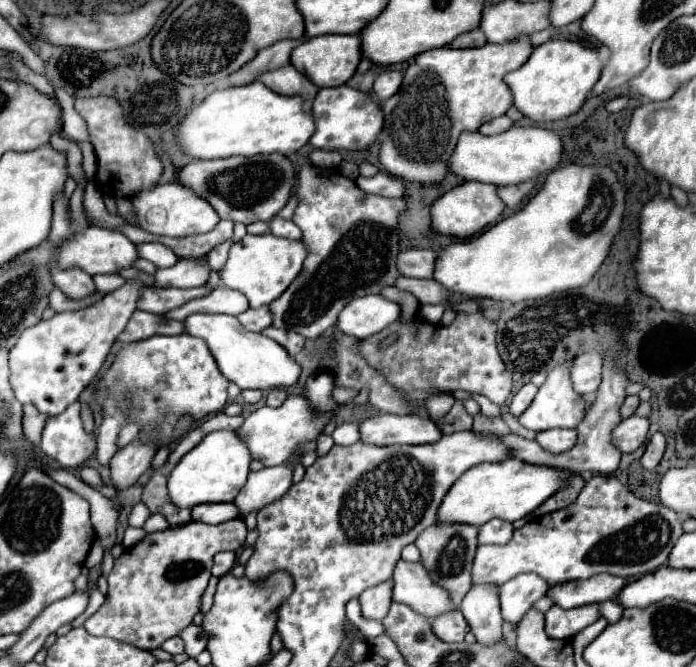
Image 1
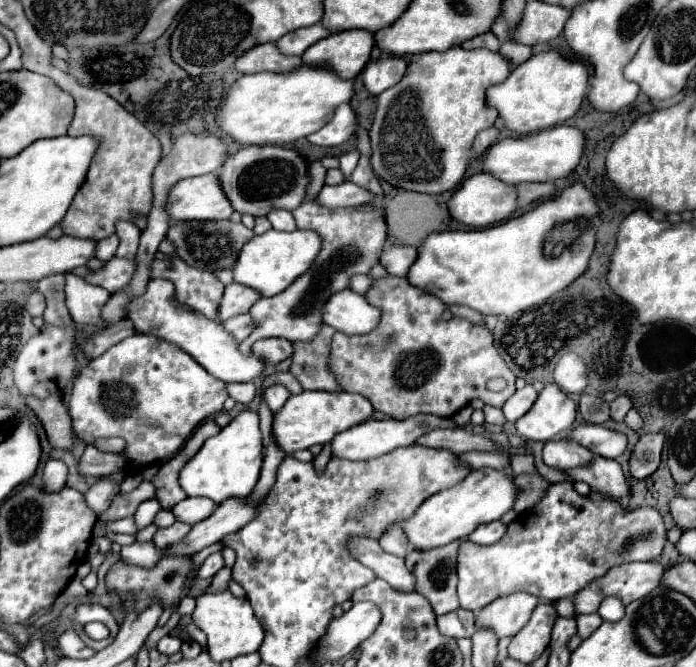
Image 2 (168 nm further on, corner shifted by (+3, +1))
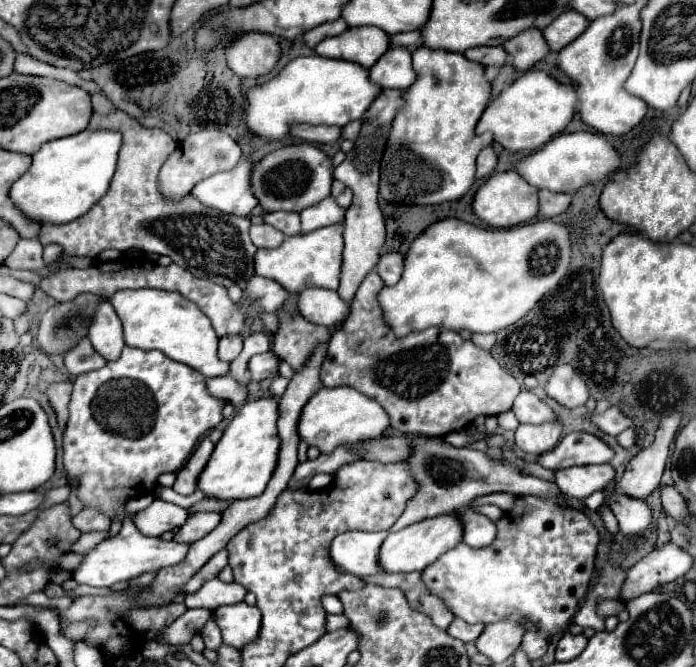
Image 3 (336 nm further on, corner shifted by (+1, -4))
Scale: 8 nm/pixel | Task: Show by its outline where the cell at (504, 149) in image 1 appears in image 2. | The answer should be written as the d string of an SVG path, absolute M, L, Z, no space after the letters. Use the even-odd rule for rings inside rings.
M559 125L527 137L503 139L495 143L491 151L487 151L481 157L481 161L485 163L485 169L491 171L495 177L501 177L501 181L507 181L513 185L525 183L525 181L545 183L545 181L565 179L571 171L575 171L575 167L581 161L583 149L585 149L585 133L579 131L577 127Z

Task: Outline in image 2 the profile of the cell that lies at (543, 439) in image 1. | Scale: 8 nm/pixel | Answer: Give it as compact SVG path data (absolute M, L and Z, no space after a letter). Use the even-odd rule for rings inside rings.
M567 439L559 441L549 441L543 447L543 463L555 469L575 469L575 467L585 467L593 461L593 453L583 449L581 445L571 445Z

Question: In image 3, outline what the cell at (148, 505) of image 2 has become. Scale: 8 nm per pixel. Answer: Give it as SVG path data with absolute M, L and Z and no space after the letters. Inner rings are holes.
M157 498L157 500L153 500L151 506L137 512L133 516L133 522L135 522L135 526L137 526L137 530L141 534L145 534L145 536L161 536L167 530L183 526L189 516L191 516L189 510Z

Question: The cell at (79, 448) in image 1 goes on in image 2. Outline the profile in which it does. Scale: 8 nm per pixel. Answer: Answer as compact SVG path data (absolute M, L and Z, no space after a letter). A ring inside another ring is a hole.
M47 461L43 469L43 491L55 493L61 491L67 483L67 465L63 461Z

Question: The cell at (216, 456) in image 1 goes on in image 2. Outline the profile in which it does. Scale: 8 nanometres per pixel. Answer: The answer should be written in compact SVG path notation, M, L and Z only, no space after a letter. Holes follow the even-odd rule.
M245 409L215 437L205 441L201 451L183 467L179 483L189 497L209 497L215 503L231 497L247 497L259 479L261 463L263 437L259 429L259 415Z

